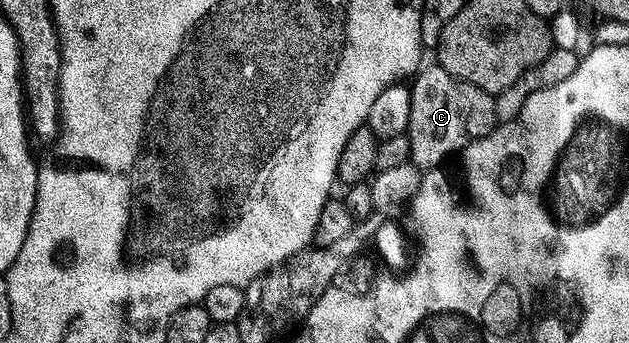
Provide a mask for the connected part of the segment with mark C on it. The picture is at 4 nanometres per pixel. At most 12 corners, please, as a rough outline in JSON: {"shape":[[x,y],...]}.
{"shape":[[423,65],[409,83],[410,161],[425,172],[488,136],[494,95]]}

